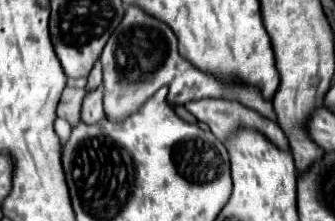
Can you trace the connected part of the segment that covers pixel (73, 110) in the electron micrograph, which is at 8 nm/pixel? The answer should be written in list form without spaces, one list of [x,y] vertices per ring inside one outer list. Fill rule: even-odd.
[[[66,87],[62,91],[62,97],[60,97],[60,103],[58,103],[58,115],[68,119],[70,125],[78,123],[80,121],[80,105],[82,105],[82,95],[86,91],[84,89],[70,89]]]

